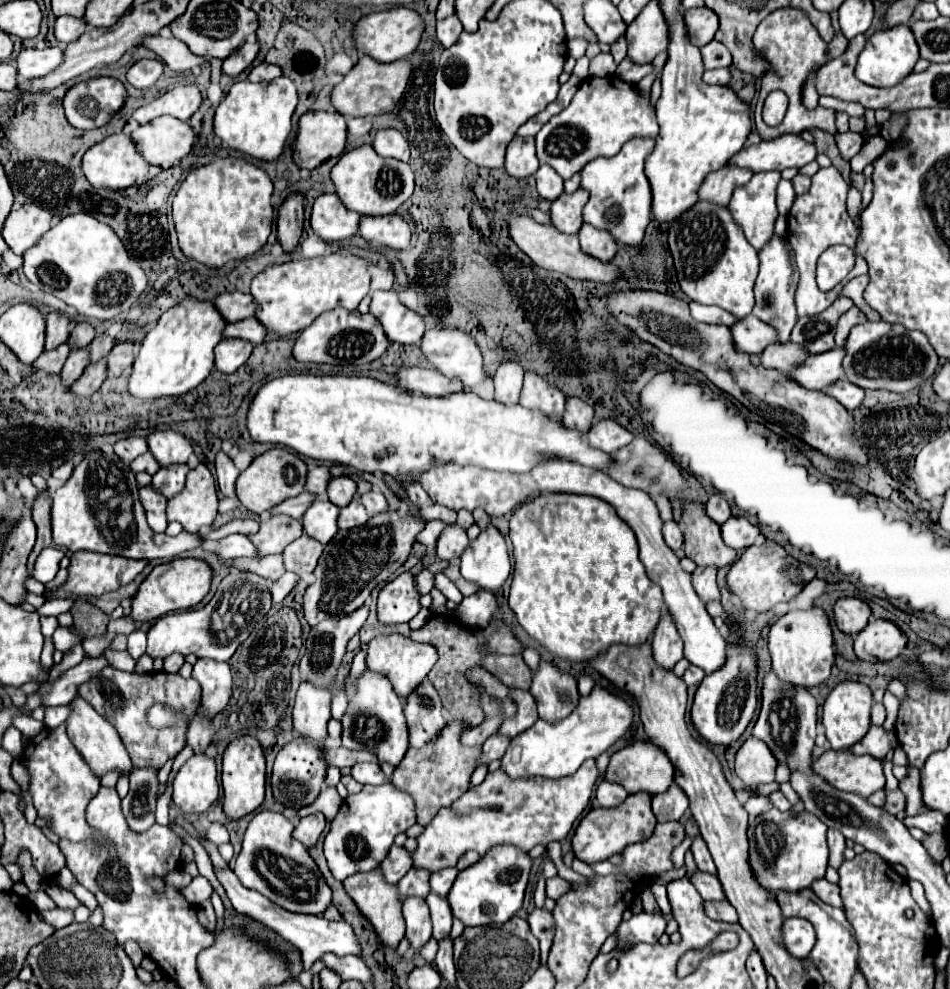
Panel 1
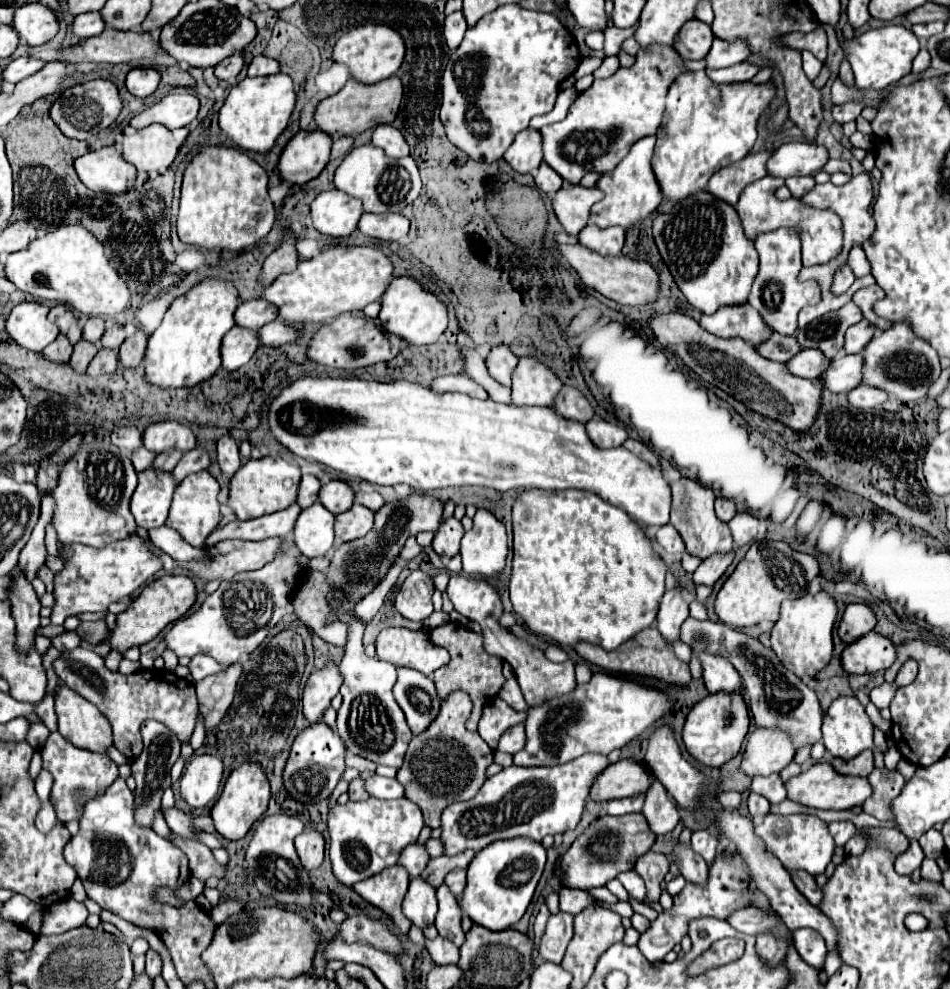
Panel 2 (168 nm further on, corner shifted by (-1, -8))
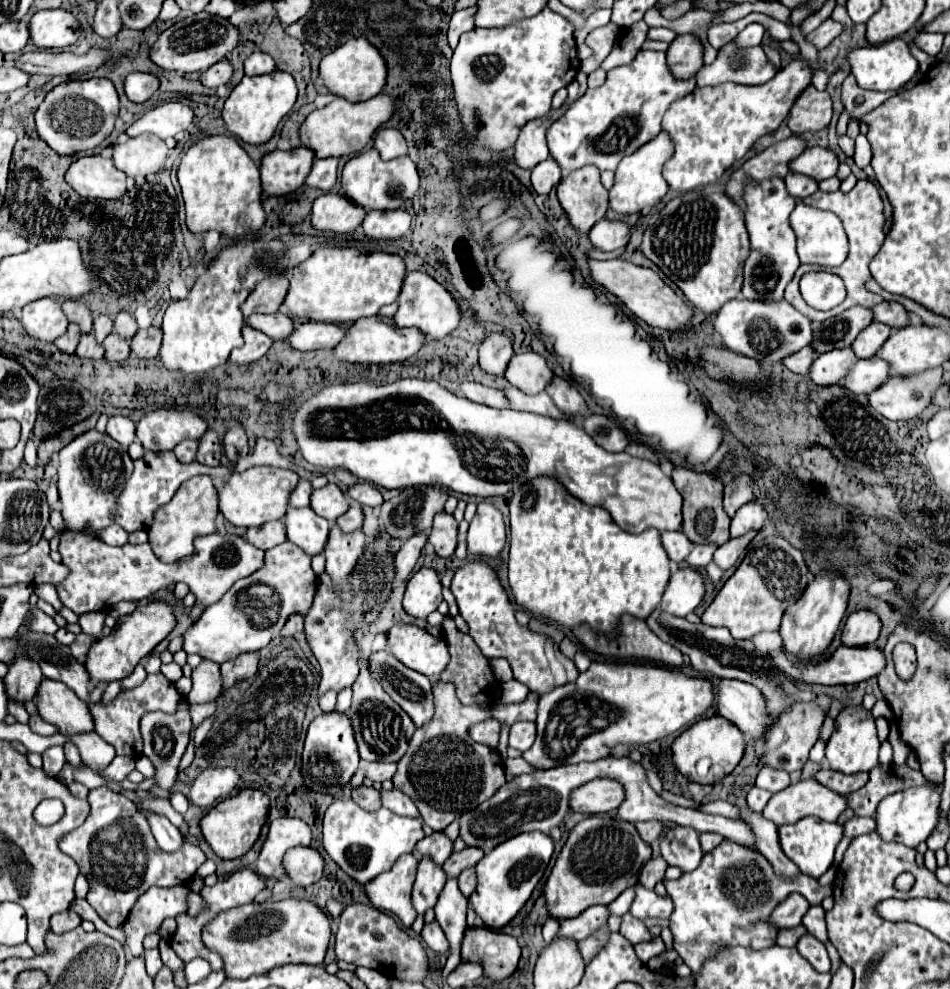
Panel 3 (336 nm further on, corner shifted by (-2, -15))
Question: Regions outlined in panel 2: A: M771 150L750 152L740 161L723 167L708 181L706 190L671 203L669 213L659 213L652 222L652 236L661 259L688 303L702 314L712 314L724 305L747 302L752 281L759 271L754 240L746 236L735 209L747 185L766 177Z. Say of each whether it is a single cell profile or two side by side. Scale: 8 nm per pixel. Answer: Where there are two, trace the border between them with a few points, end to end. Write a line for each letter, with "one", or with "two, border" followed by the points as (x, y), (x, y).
A: two, border (705, 190), (720, 198), (734, 206)

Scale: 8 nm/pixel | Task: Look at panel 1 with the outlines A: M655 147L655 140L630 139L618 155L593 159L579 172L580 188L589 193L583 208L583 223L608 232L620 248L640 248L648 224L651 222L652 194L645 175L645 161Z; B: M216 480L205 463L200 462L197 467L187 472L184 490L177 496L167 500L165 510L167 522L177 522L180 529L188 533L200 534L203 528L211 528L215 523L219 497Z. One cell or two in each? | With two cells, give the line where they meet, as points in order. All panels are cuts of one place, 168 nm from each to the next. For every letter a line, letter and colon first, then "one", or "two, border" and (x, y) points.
A: one
B: one

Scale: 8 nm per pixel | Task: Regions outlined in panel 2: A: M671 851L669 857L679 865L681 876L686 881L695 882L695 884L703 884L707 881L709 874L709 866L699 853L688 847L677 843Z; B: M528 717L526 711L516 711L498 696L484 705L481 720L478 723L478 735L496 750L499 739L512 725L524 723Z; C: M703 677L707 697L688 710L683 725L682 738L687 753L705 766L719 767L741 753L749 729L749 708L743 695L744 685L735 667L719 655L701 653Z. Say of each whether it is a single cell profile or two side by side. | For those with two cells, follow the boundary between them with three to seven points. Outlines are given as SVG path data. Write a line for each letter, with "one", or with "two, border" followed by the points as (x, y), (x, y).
A: one
B: one
C: two, border (742, 693), (719, 691), (708, 694)

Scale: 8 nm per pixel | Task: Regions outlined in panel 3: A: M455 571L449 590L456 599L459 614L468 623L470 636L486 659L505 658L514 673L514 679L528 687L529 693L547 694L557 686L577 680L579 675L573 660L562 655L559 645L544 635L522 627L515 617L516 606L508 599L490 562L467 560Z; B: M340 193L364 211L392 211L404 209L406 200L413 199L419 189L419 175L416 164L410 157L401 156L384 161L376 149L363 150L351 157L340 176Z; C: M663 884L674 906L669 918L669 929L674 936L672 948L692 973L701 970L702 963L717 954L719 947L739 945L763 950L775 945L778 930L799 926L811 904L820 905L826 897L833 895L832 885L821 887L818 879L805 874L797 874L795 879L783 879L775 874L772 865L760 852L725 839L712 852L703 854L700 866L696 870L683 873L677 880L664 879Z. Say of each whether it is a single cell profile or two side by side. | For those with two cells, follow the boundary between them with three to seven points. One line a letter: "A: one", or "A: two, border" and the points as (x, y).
A: one
B: one
C: two, border (811, 903), (795, 891), (790, 893), (767, 917), (767, 921), (777, 930)

